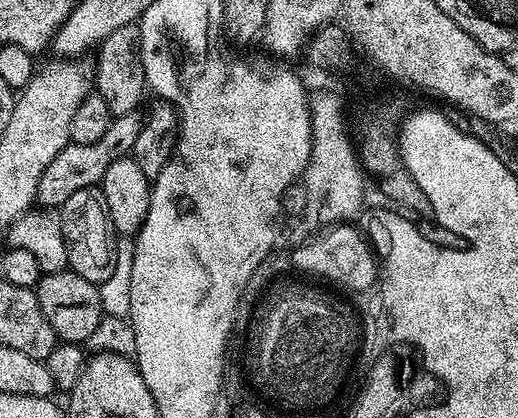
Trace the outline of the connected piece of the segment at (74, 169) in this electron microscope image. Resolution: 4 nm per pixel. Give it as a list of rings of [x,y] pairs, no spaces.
[[[141,108],[128,111],[125,115],[113,118],[106,134],[92,144],[69,143],[66,148],[50,161],[36,187],[37,202],[43,208],[56,209],[64,204],[74,191],[93,188],[103,182],[105,173],[111,163],[118,158],[129,156],[134,143],[138,141],[139,132],[144,126],[145,112]]]

